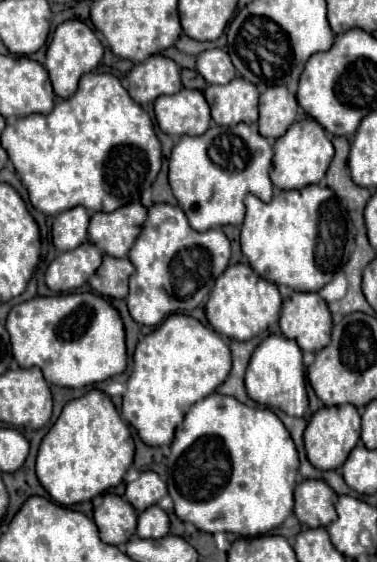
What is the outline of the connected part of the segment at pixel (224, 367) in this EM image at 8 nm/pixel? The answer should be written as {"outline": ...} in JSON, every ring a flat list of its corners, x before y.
{"outline":[[184,314,168,316,154,332,144,336,132,360,134,368,126,382,128,390,122,400,122,418,152,448,172,444,190,406,212,394,226,380,232,364,228,344,212,328]]}

